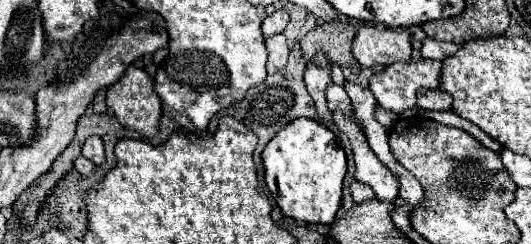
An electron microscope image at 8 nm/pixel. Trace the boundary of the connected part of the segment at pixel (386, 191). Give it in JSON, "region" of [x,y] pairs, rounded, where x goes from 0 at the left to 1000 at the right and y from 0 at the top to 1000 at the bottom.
{"region":[[[629,459],[629,500],[633,516],[655,557],[663,615],[667,615],[667,656],[670,656],[670,738],[693,754],[708,811],[719,828],[742,828],[753,787],[753,738],[734,705],[731,680],[723,680],[708,631],[697,615],[685,541],[670,500],[652,484],[644,459]]]}

